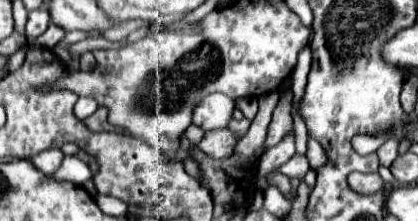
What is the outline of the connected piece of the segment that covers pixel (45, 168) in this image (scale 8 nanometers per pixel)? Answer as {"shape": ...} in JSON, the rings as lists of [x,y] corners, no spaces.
{"shape":[[[46,149],[44,153],[36,155],[36,157],[30,159],[30,161],[32,161],[34,167],[40,169],[42,173],[52,175],[52,173],[56,173],[58,167],[62,165],[62,161],[64,161],[64,153],[62,153],[60,149]]]}

